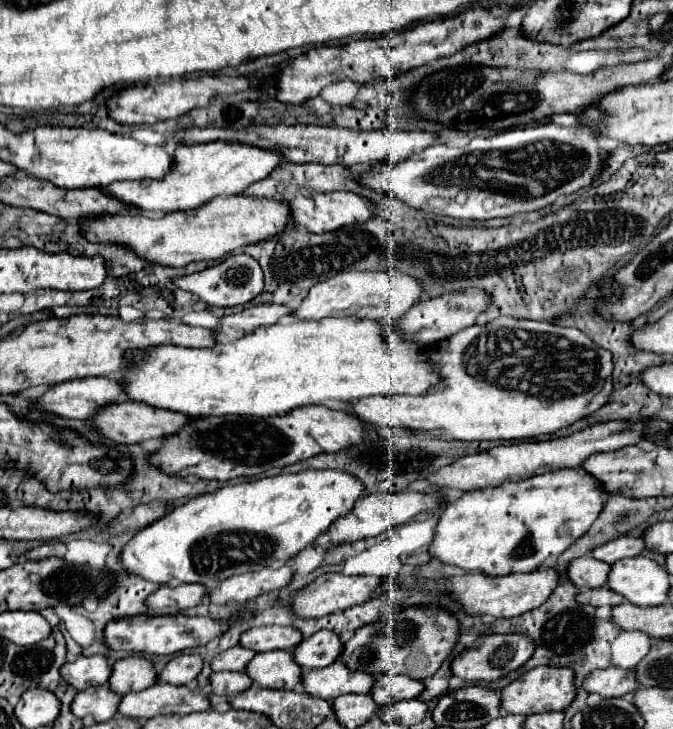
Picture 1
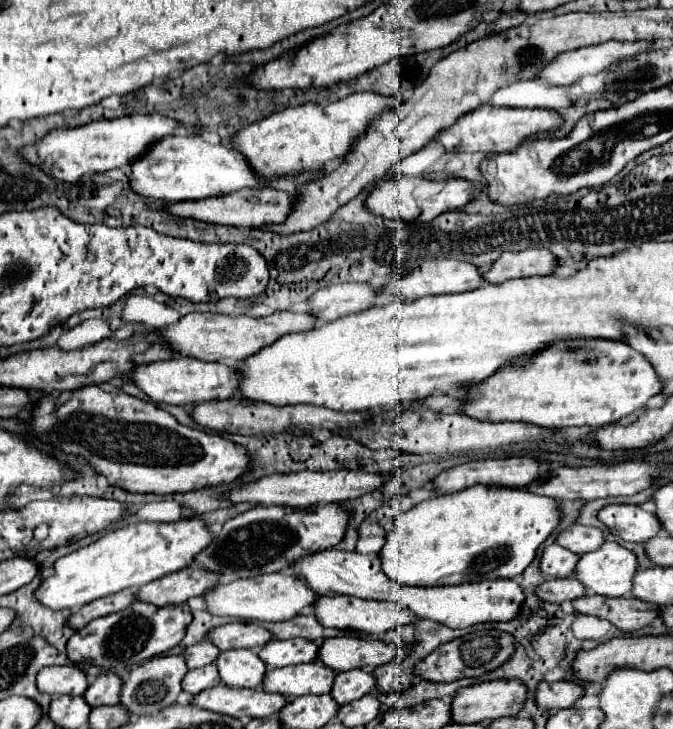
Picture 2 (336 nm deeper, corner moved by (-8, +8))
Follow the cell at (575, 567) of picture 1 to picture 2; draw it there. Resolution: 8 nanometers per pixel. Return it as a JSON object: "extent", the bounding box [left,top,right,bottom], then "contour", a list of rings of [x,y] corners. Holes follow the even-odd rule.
{"extent":[541,544,579,578],"contour":[[[551,544],[543,550],[543,556],[541,556],[541,572],[543,576],[553,576],[553,578],[567,578],[573,574],[575,570],[575,564],[577,564],[579,556],[557,546],[557,544]]]}

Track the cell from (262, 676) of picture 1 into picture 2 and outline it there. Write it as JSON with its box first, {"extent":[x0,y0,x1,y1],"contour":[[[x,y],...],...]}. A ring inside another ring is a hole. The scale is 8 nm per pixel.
{"extent":[215,650,267,688],"contour":[[[225,650],[217,656],[215,666],[221,682],[231,688],[257,688],[267,672],[267,666],[251,650]]]}

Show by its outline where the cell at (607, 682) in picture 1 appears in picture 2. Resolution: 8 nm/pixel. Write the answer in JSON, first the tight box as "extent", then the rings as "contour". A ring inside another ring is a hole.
{"extent":[535,682,583,710],"contour":[[[541,682],[535,690],[535,702],[539,708],[555,710],[569,708],[583,696],[583,688],[577,682]]]}

